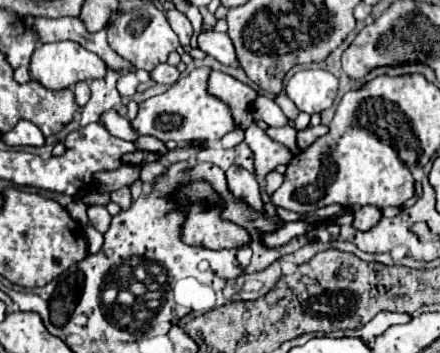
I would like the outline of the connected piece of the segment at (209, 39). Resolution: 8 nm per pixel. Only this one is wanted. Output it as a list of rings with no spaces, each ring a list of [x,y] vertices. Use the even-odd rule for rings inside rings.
[[[202,30],[198,34],[198,46],[200,46],[200,50],[204,50],[212,58],[220,60],[222,64],[238,66],[234,46],[232,46],[232,40],[228,38],[228,34],[220,34],[216,30]]]

